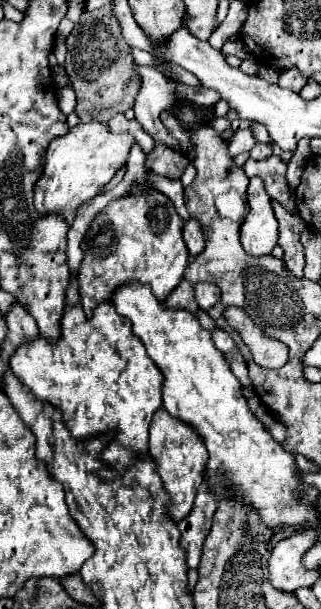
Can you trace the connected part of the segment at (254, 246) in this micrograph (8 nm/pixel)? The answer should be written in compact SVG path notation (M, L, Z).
M250 178L246 194L248 194L250 210L240 226L240 244L242 244L244 252L250 256L268 256L278 242L278 220L274 218L274 210L270 206L270 196L264 190L262 178Z

